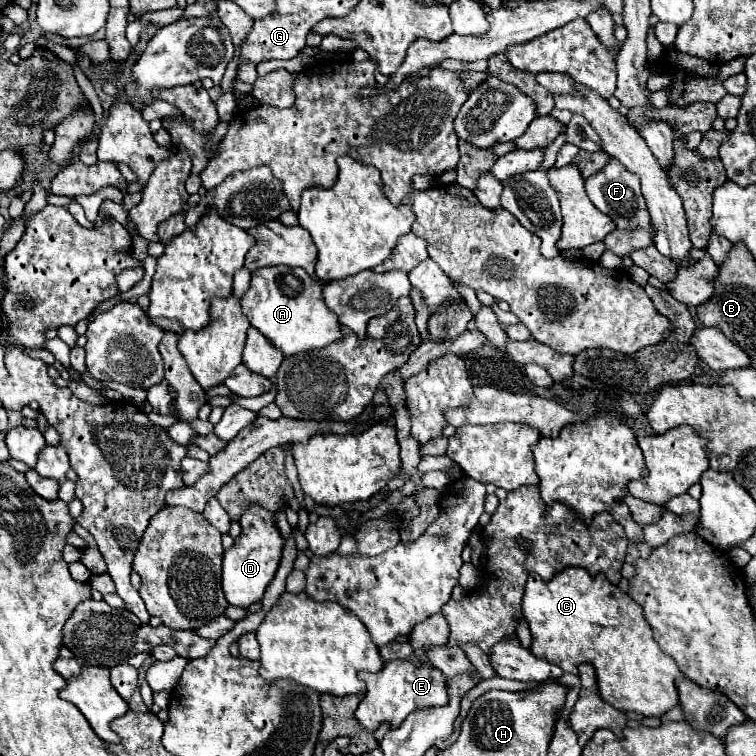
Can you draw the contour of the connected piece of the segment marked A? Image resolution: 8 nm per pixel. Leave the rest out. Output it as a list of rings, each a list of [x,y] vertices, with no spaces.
[[[273,265],[257,269],[251,277],[249,289],[241,297],[241,305],[251,325],[281,349],[285,357],[307,353],[341,339],[339,321],[323,301],[321,283],[311,279],[301,267]]]

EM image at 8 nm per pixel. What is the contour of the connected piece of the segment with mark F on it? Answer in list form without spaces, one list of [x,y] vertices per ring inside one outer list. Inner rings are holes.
[[[611,157],[599,173],[591,175],[585,181],[585,191],[587,191],[587,197],[591,199],[591,203],[597,205],[605,215],[609,215],[619,229],[647,227],[651,221],[645,199],[639,189],[639,177],[635,177],[631,171],[627,171],[615,157]]]

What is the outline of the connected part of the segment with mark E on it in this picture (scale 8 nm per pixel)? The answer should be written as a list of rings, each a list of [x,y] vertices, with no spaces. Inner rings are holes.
[[[395,659],[395,661],[387,661],[379,673],[359,671],[359,677],[365,681],[367,691],[365,691],[365,697],[355,711],[355,717],[369,731],[375,731],[385,721],[391,723],[393,729],[397,729],[405,721],[405,717],[409,713],[413,713],[415,709],[447,705],[447,701],[449,701],[445,677],[433,665]]]

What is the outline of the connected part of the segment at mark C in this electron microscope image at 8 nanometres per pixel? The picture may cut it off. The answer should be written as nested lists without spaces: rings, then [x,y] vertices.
[[[567,567],[557,573],[551,581],[543,581],[539,575],[529,575],[525,585],[525,595],[521,603],[521,613],[531,629],[531,653],[545,659],[563,671],[575,673],[575,665],[591,663],[597,671],[597,685],[603,701],[619,711],[637,711],[643,715],[663,715],[679,703],[675,679],[683,679],[683,673],[675,661],[659,649],[653,639],[653,631],[643,617],[643,609],[627,595],[609,583],[605,575],[591,577],[583,567]]]

